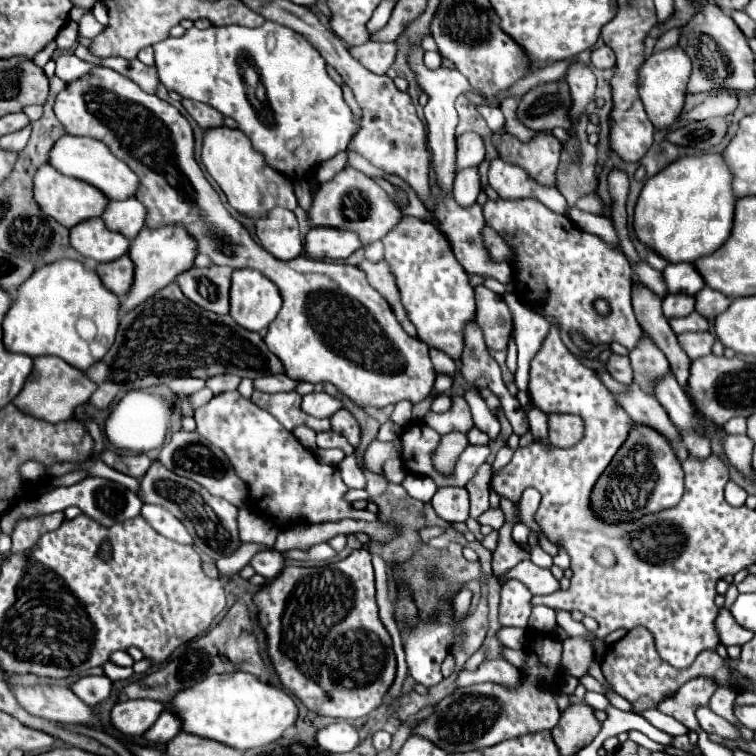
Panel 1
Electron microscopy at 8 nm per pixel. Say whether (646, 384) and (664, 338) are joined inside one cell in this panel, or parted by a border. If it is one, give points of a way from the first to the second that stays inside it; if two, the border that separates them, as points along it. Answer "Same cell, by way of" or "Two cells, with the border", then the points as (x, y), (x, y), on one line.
Two cells, with the border (642, 331), (647, 331), (655, 341), (655, 344), (663, 351), (670, 364), (670, 373)

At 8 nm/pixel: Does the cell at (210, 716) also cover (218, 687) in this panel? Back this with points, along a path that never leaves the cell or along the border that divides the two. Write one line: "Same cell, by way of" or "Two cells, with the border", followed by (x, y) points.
Same cell, by way of (210, 702)

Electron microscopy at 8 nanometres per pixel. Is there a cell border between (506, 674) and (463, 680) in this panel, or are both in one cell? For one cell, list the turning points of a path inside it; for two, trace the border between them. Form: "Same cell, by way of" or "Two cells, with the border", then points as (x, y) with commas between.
Same cell, by way of (505, 677), (496, 677)

